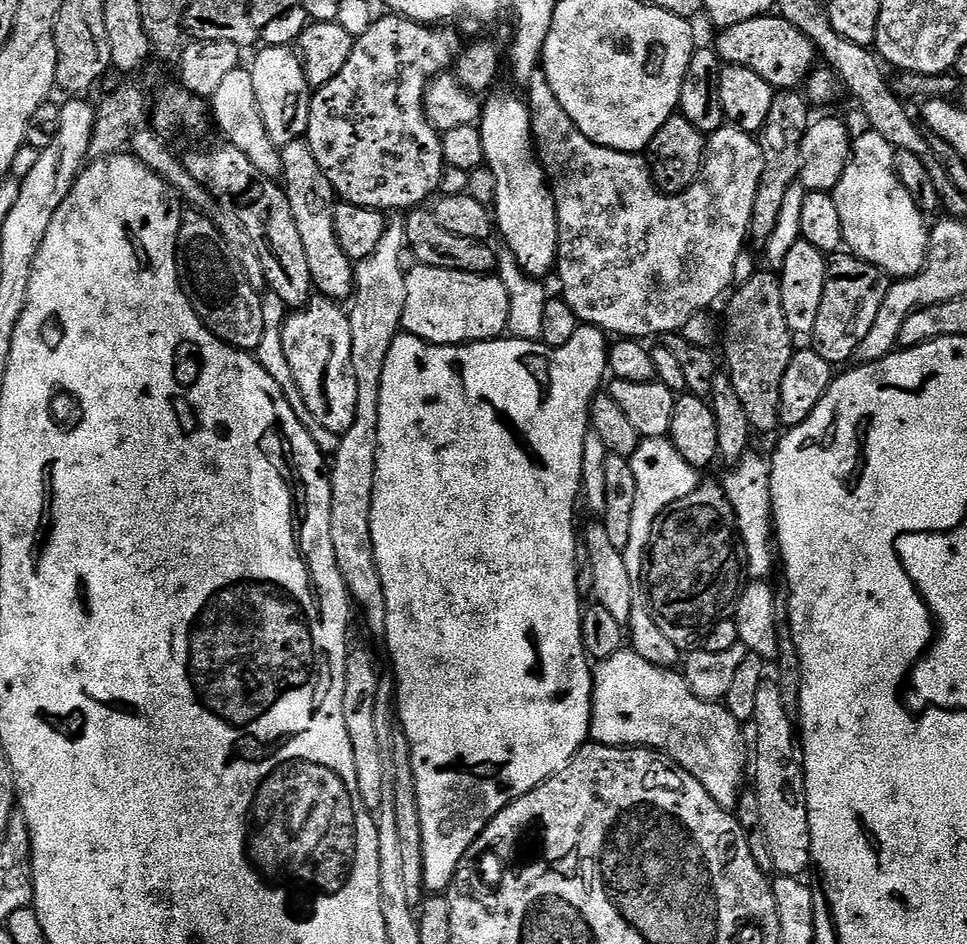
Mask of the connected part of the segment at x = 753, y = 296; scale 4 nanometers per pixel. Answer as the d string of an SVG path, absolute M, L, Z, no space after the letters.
M756 271L750 282L739 285L731 293L732 301L724 316L724 326L722 322L724 360L728 363L726 374L756 434L781 427L782 378L786 375L786 366L790 366L794 351L790 326L786 326L786 310L782 310L780 277L775 271L765 271Z

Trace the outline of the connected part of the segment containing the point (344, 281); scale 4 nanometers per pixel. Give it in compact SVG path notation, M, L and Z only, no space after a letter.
M307 139L283 145L280 157L284 167L282 187L290 198L290 210L294 210L294 222L306 250L315 291L337 302L347 301L356 287L356 269L336 237L338 197L334 186L330 186L330 178L326 178L322 166L318 166L318 158L314 158L314 150L310 150Z

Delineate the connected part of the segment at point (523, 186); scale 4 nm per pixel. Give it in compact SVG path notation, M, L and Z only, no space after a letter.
M500 92L489 95L482 104L482 115L478 127L484 143L484 163L493 172L497 183L497 196L494 203L494 224L504 235L503 243L518 258L524 272L529 276L544 278L556 266L558 254L558 218L556 203L552 197L551 187L545 177L540 157L536 155L536 146L532 138L532 109L523 99L512 92Z

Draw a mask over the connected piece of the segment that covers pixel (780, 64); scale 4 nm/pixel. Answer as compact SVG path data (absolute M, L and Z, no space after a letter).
M778 14L746 18L746 22L719 29L718 35L720 37L714 41L714 47L721 61L727 66L746 66L746 70L754 70L758 78L766 78L766 82L770 82L773 90L799 89L818 64L818 53L810 38Z

